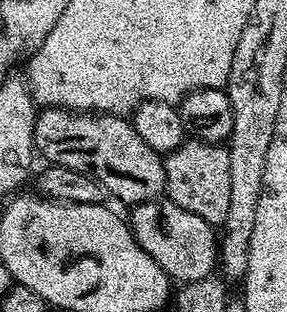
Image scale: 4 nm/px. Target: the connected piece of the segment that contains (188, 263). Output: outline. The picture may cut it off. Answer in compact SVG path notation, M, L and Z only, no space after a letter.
M155 199L129 210L128 224L136 243L160 263L160 267L175 282L199 281L211 276L220 261L220 241L215 226L209 225L200 215L184 211L175 201Z

